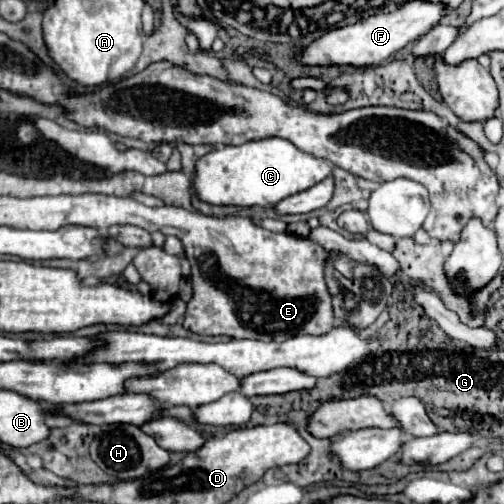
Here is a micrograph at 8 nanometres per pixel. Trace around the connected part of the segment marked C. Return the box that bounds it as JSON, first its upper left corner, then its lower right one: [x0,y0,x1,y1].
[193,138,333,208]

